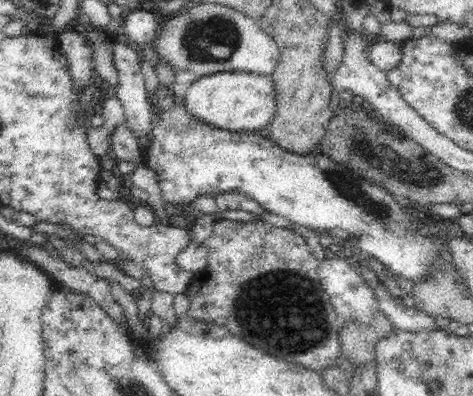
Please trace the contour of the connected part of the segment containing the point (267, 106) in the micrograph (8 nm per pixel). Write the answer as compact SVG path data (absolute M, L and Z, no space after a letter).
M219 72L197 78L187 88L182 99L187 114L211 127L231 132L262 132L275 116L277 98L274 89L275 83L271 76Z

